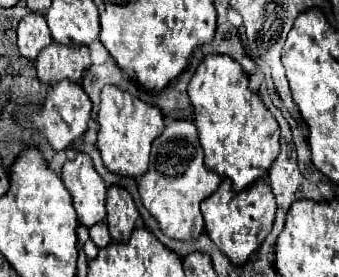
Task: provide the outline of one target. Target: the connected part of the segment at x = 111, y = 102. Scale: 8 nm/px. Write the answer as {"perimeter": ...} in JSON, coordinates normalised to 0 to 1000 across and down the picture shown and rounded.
{"perimeter":[[[304,318],[298,325],[298,390],[286,404],[292,448],[292,498],[286,534],[298,549],[304,592],[357,635],[410,643],[434,621],[440,599],[440,549],[451,505],[481,477],[481,412],[463,383],[445,383],[404,347],[357,325],[357,318]]]}

